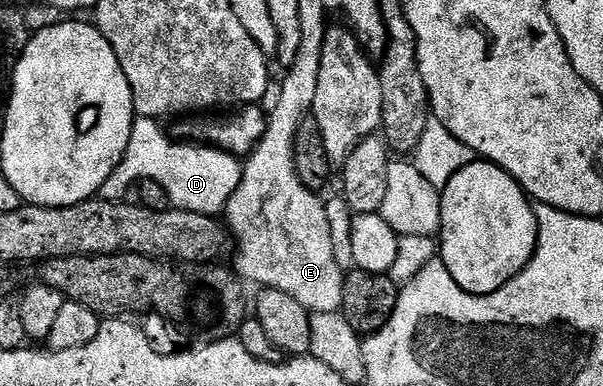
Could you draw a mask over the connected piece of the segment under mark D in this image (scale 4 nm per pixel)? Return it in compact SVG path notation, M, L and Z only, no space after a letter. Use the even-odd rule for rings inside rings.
M137 117L131 131L131 143L115 171L103 183L100 196L107 201L128 198L129 188L138 182L155 179L167 191L170 206L196 213L217 215L235 195L241 182L242 162L232 153L225 153L208 143L190 143L174 139L160 129L152 117Z

